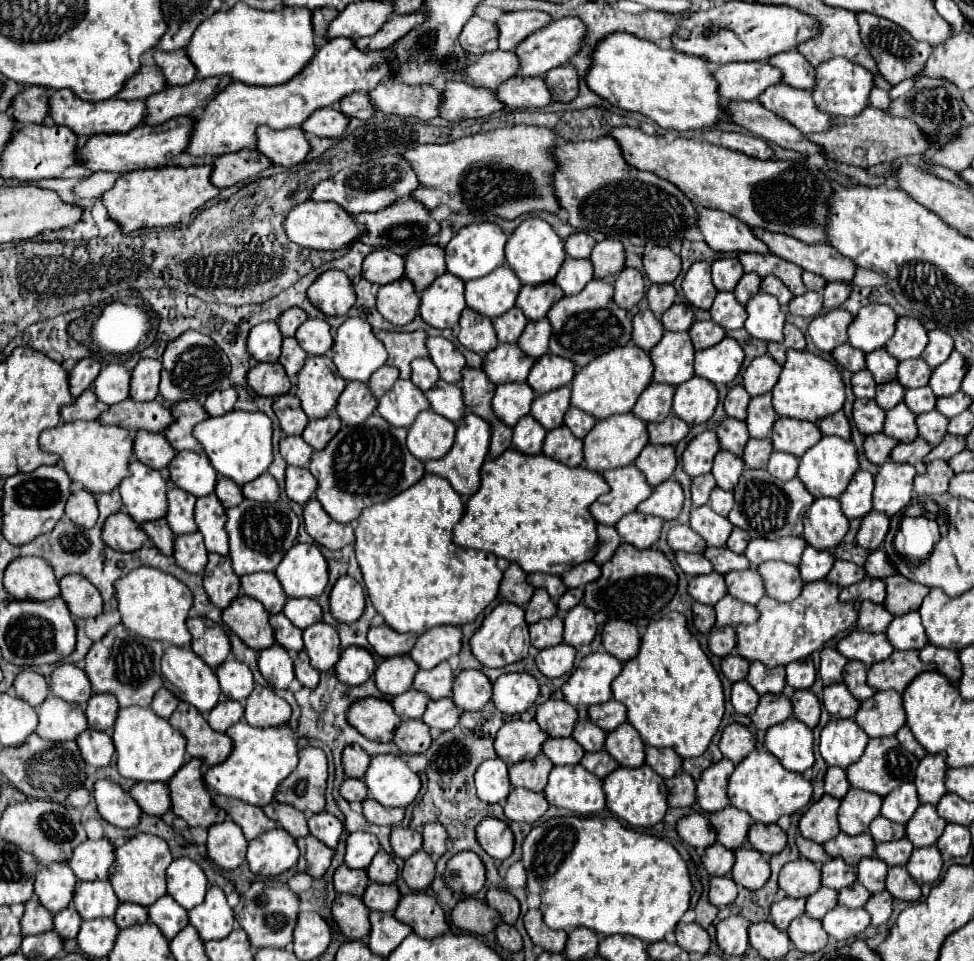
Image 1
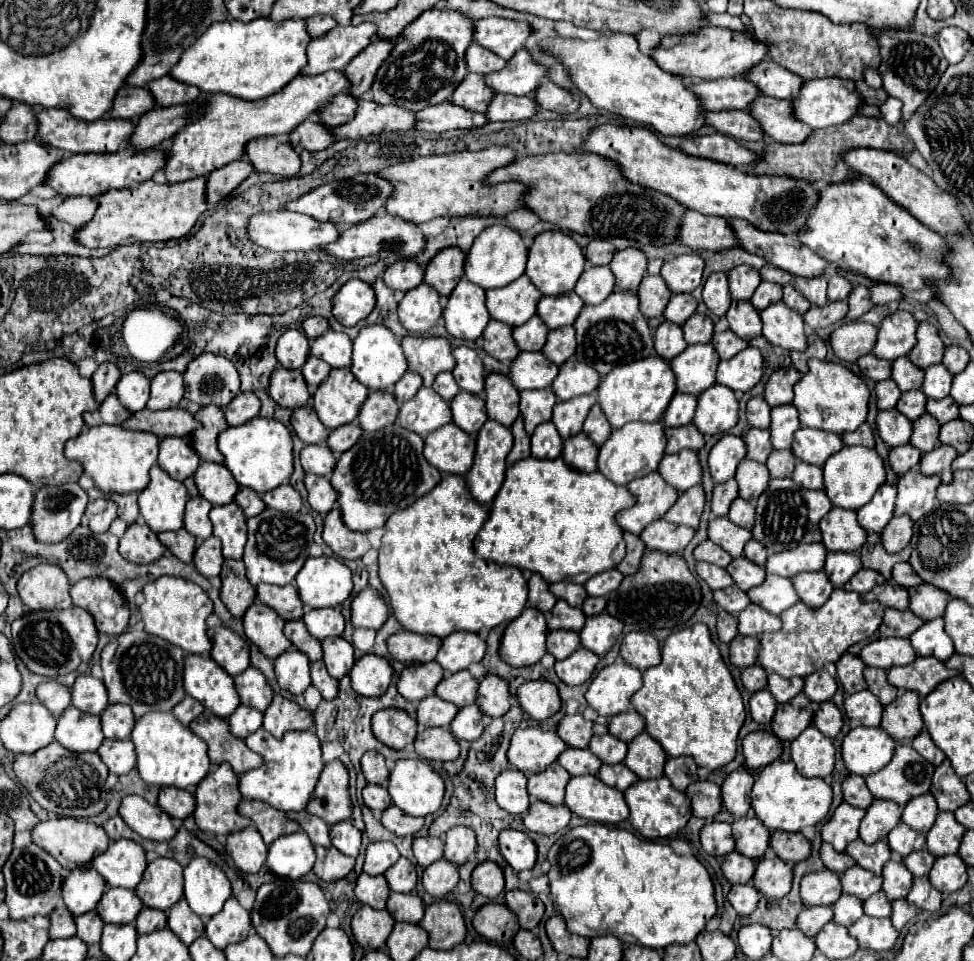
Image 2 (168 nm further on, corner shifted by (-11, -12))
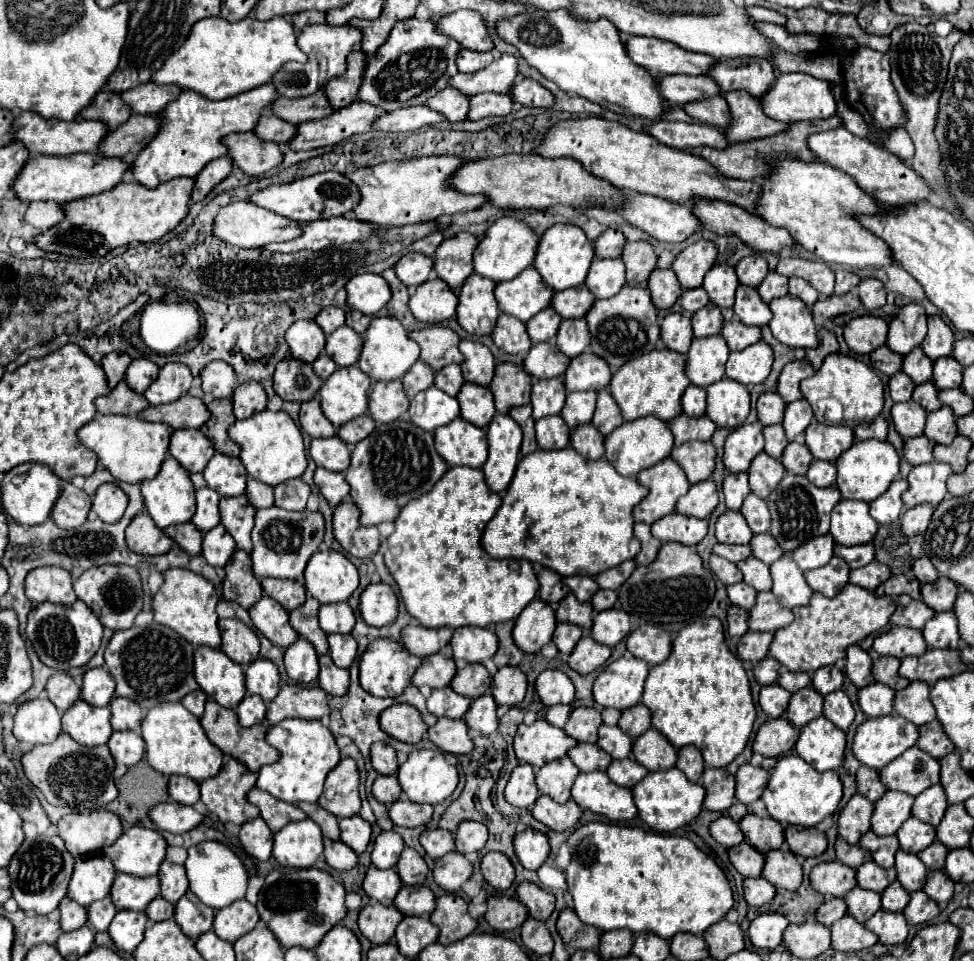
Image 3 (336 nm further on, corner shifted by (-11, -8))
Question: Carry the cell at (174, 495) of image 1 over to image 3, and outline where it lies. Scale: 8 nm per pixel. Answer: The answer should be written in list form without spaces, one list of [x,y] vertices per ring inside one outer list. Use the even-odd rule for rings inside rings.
[[[208,487],[196,491],[196,513],[192,517],[192,523],[202,531],[210,531],[220,523],[220,513],[218,513],[218,501],[220,495]]]

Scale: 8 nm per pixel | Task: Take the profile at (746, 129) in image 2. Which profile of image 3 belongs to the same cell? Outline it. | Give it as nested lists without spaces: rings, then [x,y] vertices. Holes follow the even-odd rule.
[[[722,95],[702,99],[702,101],[692,101],[692,103],[684,105],[684,111],[690,117],[694,117],[696,121],[718,127],[718,129],[726,129],[730,125],[730,119],[732,119],[728,103]]]

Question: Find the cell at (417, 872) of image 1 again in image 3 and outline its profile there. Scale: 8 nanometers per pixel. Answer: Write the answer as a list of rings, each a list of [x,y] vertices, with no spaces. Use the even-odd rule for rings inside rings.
[[[450,851],[448,855],[440,857],[434,863],[432,875],[434,875],[434,881],[440,889],[444,889],[448,893],[456,893],[456,891],[460,891],[462,883],[470,879],[472,865],[462,853]]]

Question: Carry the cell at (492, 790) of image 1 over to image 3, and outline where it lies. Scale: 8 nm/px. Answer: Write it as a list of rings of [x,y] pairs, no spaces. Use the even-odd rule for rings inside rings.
[[[520,763],[512,771],[512,775],[508,779],[508,785],[504,789],[504,797],[514,807],[532,809],[534,801],[538,799],[538,789],[536,789],[536,783],[534,783],[534,769],[532,769],[532,765]]]

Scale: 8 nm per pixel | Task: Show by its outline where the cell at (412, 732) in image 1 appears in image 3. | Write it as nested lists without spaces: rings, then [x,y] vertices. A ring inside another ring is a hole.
[[[440,717],[438,723],[428,729],[426,735],[444,753],[464,755],[472,751],[472,739],[468,735],[468,727],[464,719]]]

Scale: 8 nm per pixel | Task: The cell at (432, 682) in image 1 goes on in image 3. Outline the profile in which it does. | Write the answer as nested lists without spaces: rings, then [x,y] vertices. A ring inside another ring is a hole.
[[[466,663],[464,667],[460,667],[456,671],[450,687],[468,699],[476,699],[488,691],[490,679],[492,677],[488,675],[488,671],[482,663],[476,663],[476,665]]]

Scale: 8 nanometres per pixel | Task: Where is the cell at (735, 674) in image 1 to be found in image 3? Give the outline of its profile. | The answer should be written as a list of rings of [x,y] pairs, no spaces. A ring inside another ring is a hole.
[[[766,657],[754,665],[752,673],[758,685],[772,685],[778,679],[778,669],[780,669],[780,663],[772,657]]]

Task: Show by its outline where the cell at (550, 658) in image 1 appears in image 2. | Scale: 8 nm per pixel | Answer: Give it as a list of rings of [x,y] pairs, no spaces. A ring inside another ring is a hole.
[[[580,647],[568,659],[556,661],[556,673],[566,685],[582,685],[592,677],[598,661],[600,657],[596,653]]]

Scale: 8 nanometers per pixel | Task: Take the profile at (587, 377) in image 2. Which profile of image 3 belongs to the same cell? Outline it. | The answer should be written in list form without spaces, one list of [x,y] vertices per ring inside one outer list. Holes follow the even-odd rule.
[[[582,353],[570,359],[568,369],[564,371],[566,391],[576,391],[574,387],[604,387],[610,381],[610,369],[604,359],[594,353]]]

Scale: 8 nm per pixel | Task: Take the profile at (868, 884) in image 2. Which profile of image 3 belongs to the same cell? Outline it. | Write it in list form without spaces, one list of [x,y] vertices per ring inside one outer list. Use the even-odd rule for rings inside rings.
[[[866,861],[856,869],[856,883],[862,889],[870,889],[882,893],[896,879],[894,869],[882,869],[874,861]]]

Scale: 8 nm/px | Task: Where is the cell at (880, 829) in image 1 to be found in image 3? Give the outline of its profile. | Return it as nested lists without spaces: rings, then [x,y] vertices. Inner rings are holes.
[[[906,819],[902,823],[902,827],[896,833],[898,841],[900,841],[900,849],[908,851],[908,853],[918,853],[922,849],[926,849],[934,839],[936,839],[936,829],[920,819]]]

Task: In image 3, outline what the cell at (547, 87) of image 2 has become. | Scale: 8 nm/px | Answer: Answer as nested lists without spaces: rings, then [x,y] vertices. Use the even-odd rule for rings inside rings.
[[[518,79],[512,87],[512,97],[520,105],[544,107],[544,109],[552,107],[556,101],[554,95],[534,79]]]

